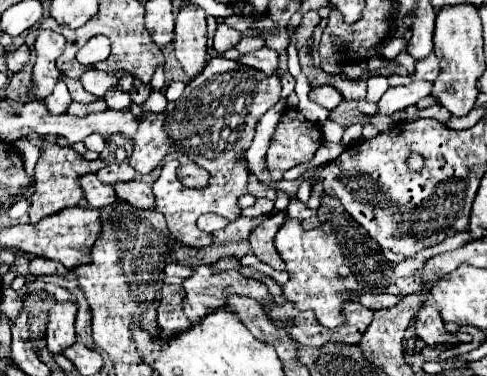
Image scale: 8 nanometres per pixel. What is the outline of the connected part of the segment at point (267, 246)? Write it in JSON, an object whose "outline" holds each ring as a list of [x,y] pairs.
{"outline":[[[279,213],[279,215],[273,215],[273,217],[261,221],[261,223],[251,231],[251,237],[249,237],[251,253],[253,253],[259,261],[271,265],[271,267],[277,269],[277,271],[283,271],[285,265],[283,265],[283,261],[281,261],[281,257],[279,257],[279,253],[277,253],[277,249],[275,249],[275,245],[273,245],[273,237],[275,237],[277,229],[281,227],[281,221],[283,221],[283,219],[285,219],[285,215]]]}

